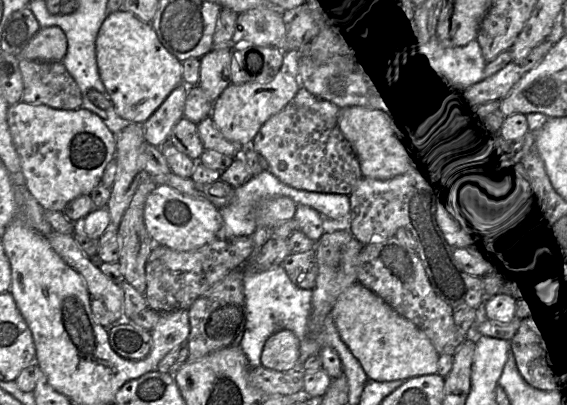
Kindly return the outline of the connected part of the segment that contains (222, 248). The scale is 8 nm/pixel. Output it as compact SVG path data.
M253 236L216 238L189 251L178 251L155 243L145 265L144 297L148 307L157 313L188 310L199 296L213 287L228 272L241 268L254 249Z

